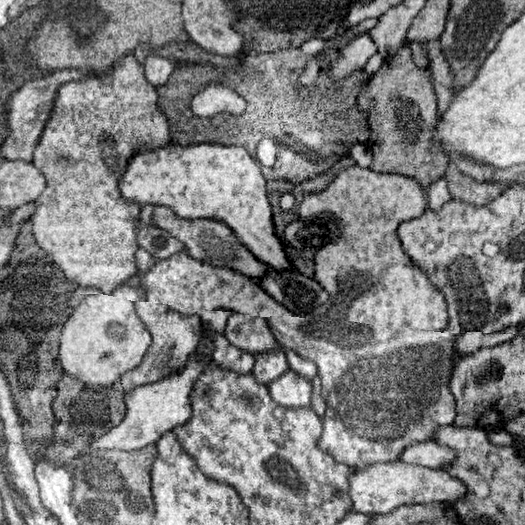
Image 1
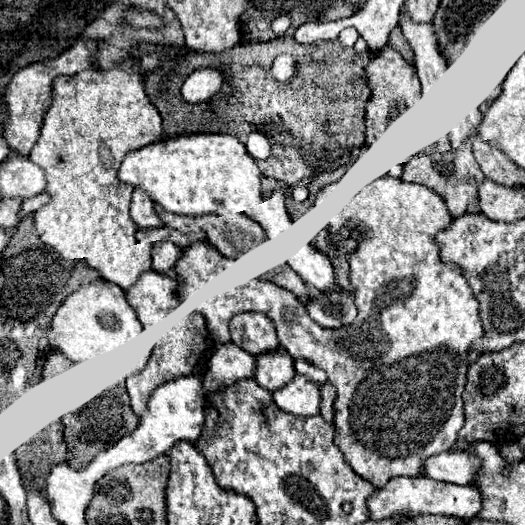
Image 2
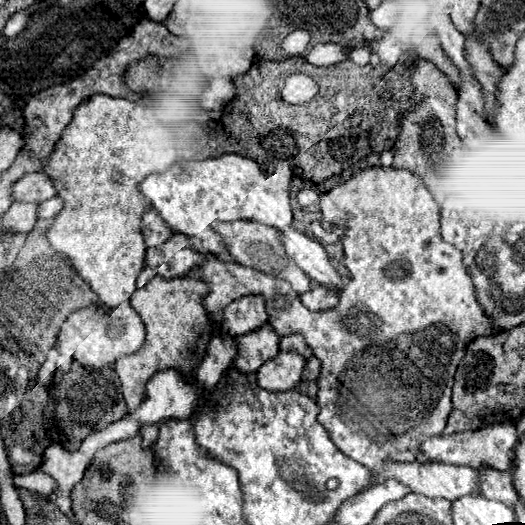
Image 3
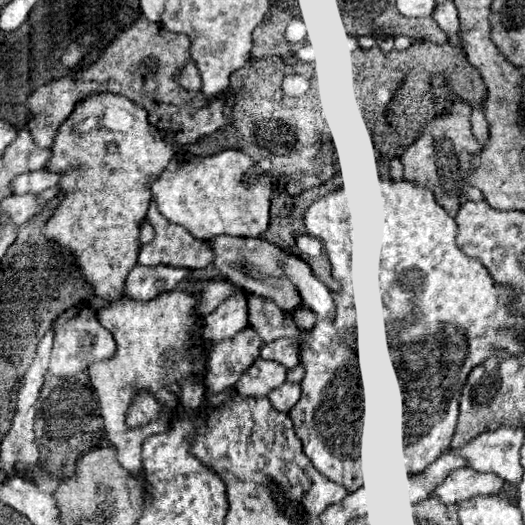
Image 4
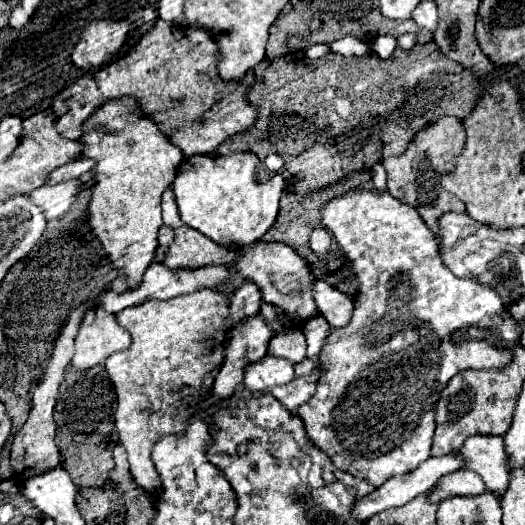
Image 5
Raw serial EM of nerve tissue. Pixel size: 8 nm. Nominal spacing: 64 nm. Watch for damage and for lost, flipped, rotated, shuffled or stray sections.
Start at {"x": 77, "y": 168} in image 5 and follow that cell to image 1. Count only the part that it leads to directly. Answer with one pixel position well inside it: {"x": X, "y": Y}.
{"x": 17, "y": 184}

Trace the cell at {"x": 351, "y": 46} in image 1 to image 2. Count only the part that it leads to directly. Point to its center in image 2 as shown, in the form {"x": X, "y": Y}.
{"x": 349, "y": 37}

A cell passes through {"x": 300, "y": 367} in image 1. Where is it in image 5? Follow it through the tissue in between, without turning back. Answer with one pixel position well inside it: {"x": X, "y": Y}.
{"x": 291, "y": 345}

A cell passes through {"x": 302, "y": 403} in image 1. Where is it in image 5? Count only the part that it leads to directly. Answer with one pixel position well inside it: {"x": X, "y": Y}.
{"x": 272, "y": 371}

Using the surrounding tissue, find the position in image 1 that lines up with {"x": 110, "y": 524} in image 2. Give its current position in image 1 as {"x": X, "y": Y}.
{"x": 99, "y": 512}

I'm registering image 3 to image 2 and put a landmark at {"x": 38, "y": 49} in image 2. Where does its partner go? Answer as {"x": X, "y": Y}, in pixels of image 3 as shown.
{"x": 52, "y": 72}

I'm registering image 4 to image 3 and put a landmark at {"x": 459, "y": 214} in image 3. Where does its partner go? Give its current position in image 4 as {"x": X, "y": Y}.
{"x": 473, "y": 218}

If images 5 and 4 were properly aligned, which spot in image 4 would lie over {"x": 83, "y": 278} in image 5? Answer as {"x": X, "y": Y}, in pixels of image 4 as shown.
{"x": 61, "y": 283}

